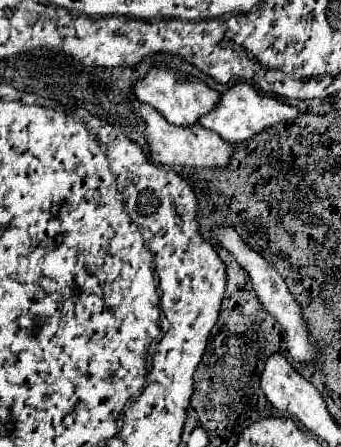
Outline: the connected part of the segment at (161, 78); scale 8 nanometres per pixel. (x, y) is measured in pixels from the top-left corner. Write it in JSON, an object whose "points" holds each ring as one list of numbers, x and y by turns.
{"points":[[153,67,145,79,135,83,135,95,141,103,151,105,155,111,159,111,171,125,181,125,181,127,193,127,199,123,199,117,203,117,205,113,209,113,211,109,215,109,215,105,219,103,219,93,209,89,201,79,195,79,195,83,191,83,189,79,179,79,175,77,173,71,165,69,165,67]]}

